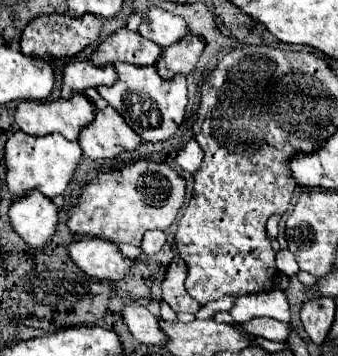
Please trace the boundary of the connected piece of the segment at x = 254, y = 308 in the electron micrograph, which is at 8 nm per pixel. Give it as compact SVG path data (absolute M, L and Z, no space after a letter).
M272 290L270 296L256 294L256 296L240 296L234 306L230 308L234 322L244 324L256 316L268 316L280 322L290 322L288 300L282 290Z

